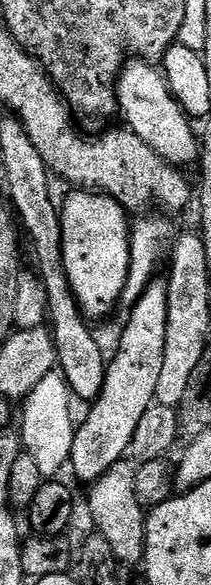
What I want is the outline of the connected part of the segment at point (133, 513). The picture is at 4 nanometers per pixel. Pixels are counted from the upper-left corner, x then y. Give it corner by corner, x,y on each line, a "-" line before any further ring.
123,460
115,464
104,476
100,476
89,487
90,518
94,521
93,529
108,540
112,552
118,557
123,567
134,566
146,557
146,516
147,511
136,500
136,466
133,461

